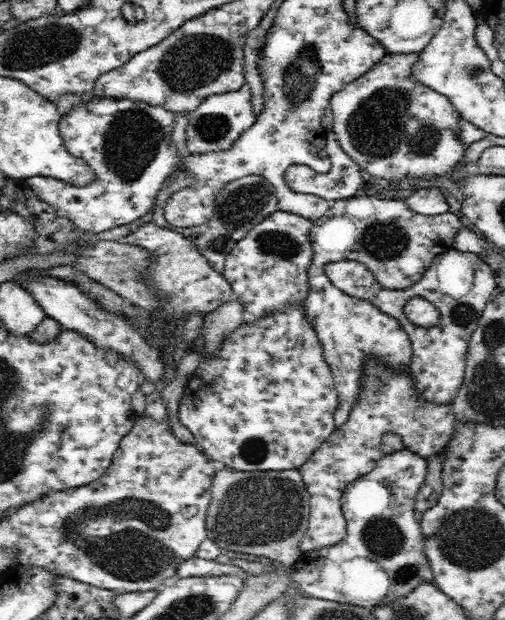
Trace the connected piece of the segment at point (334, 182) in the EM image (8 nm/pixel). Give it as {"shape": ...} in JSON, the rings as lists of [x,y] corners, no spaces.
{"shape":[[[333,132],[326,135],[326,149],[331,160],[331,167],[328,172],[320,174],[312,170],[310,166],[306,166],[306,164],[291,164],[286,168],[284,181],[288,183],[288,186],[292,187],[294,192],[302,193],[303,195],[316,195],[331,203],[338,199],[357,196],[356,192],[365,181],[365,174],[351,157],[342,150]]]}

